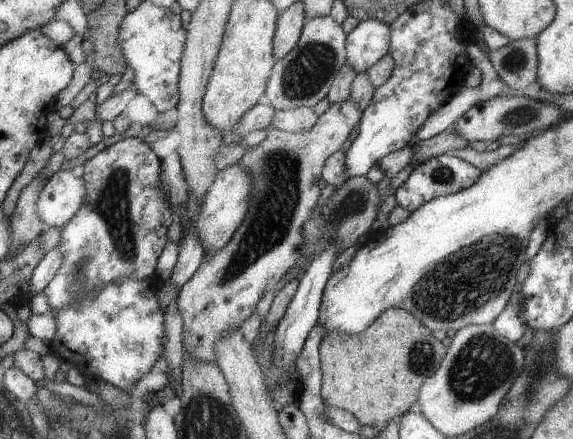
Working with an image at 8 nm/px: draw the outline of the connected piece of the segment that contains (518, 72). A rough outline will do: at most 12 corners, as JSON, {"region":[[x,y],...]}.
{"region":[[535,37],[486,53],[498,79],[519,92],[536,82]]}

